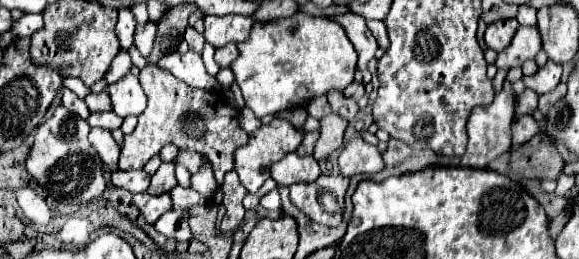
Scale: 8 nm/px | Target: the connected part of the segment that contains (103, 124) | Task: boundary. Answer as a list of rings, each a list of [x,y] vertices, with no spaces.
[[[101,112],[101,114],[91,114],[89,116],[89,126],[97,126],[97,128],[109,128],[109,132],[121,128],[123,120],[115,114],[115,112]]]

